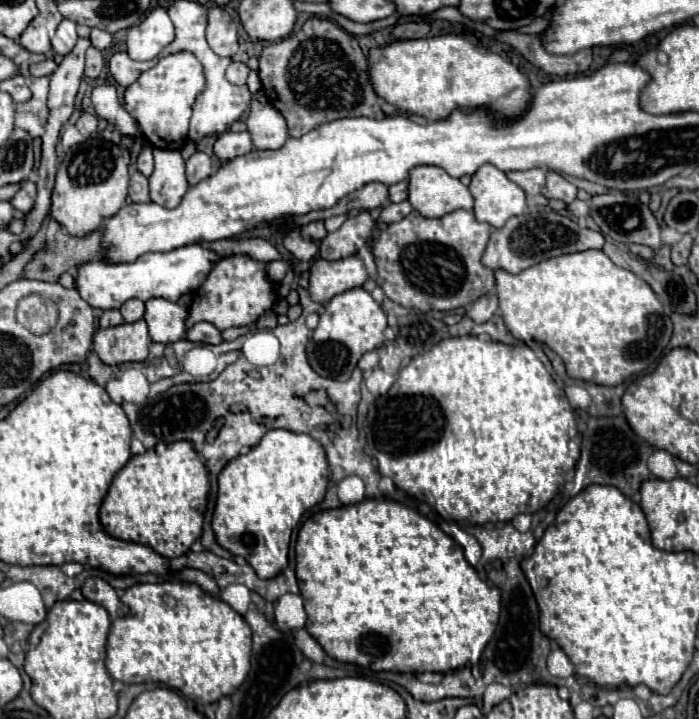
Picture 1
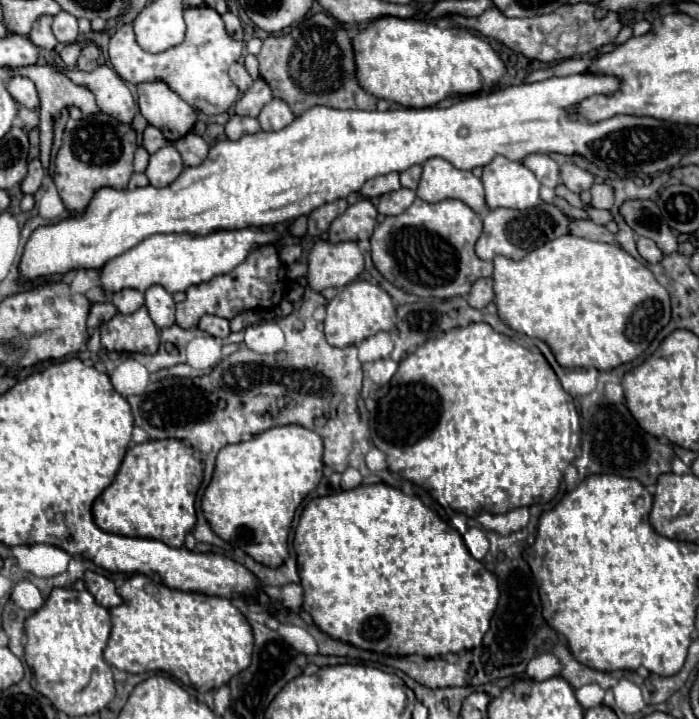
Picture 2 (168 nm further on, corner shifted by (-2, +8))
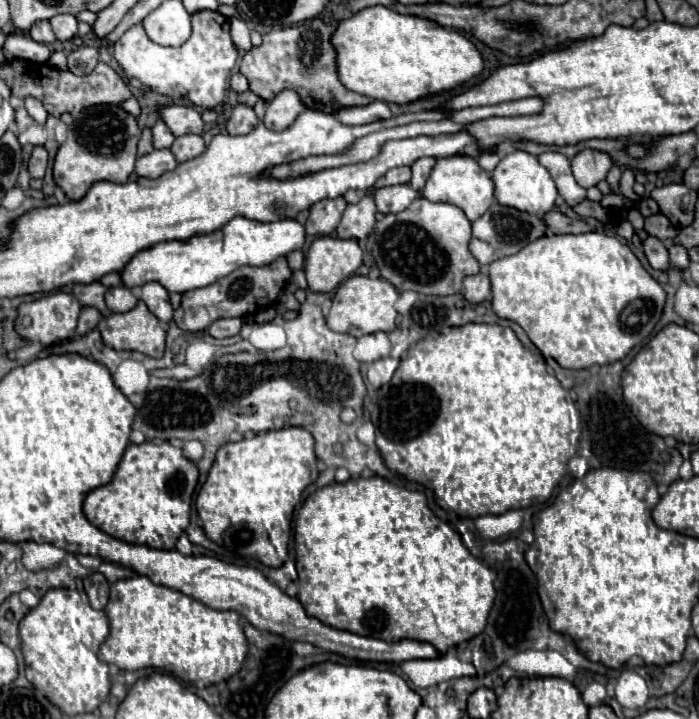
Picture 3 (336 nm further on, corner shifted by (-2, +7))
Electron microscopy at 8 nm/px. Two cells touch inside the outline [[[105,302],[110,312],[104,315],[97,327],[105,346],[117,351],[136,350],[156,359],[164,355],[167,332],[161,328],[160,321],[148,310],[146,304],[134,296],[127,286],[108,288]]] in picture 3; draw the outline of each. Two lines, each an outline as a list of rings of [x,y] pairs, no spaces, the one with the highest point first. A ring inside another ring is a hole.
[[[127,286],[108,288],[105,293],[105,302],[111,313],[130,312],[138,305],[139,298],[134,296]]]
[[[142,300],[130,312],[104,315],[97,329],[105,346],[114,350],[136,350],[156,359],[164,355],[167,332]]]

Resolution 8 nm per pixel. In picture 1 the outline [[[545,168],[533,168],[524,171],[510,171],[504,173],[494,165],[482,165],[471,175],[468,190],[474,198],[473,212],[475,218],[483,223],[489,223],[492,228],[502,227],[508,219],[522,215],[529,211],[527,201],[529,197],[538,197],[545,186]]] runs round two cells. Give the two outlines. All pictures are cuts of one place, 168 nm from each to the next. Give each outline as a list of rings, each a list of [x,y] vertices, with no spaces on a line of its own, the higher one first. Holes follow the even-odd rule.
[[[494,165],[478,168],[471,175],[468,190],[474,198],[475,218],[492,228],[502,227],[508,219],[529,211],[528,195]]]
[[[533,168],[524,171],[510,171],[507,177],[513,183],[517,183],[528,197],[538,197],[540,193],[543,193],[546,173],[545,168]]]

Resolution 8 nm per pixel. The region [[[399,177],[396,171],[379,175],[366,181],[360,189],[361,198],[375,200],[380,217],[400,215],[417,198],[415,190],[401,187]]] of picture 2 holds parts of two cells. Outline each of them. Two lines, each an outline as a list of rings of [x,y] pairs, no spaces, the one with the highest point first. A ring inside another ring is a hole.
[[[396,171],[390,172],[386,175],[379,175],[364,183],[364,186],[360,189],[360,197],[367,198],[371,201],[391,193],[391,191],[398,191],[401,188],[400,174]]]
[[[401,187],[398,191],[391,191],[375,199],[377,213],[380,217],[400,215],[412,206],[416,198],[415,190]]]

